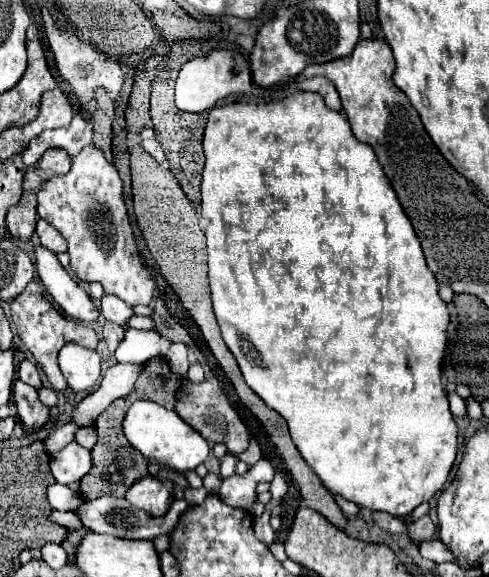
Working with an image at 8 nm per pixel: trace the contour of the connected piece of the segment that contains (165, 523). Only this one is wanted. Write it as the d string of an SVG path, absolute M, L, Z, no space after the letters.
M101 496L101 498L95 498L95 500L83 502L73 512L79 516L81 524L85 528L89 528L91 532L111 534L111 536L117 536L117 538L145 538L145 540L155 540L161 534L169 534L177 526L177 522L179 522L181 514L185 512L185 508L187 508L187 502L185 500L177 500L175 506L171 506L165 516L153 518L153 516L147 516L147 512L141 512L139 508L133 508L125 498Z

